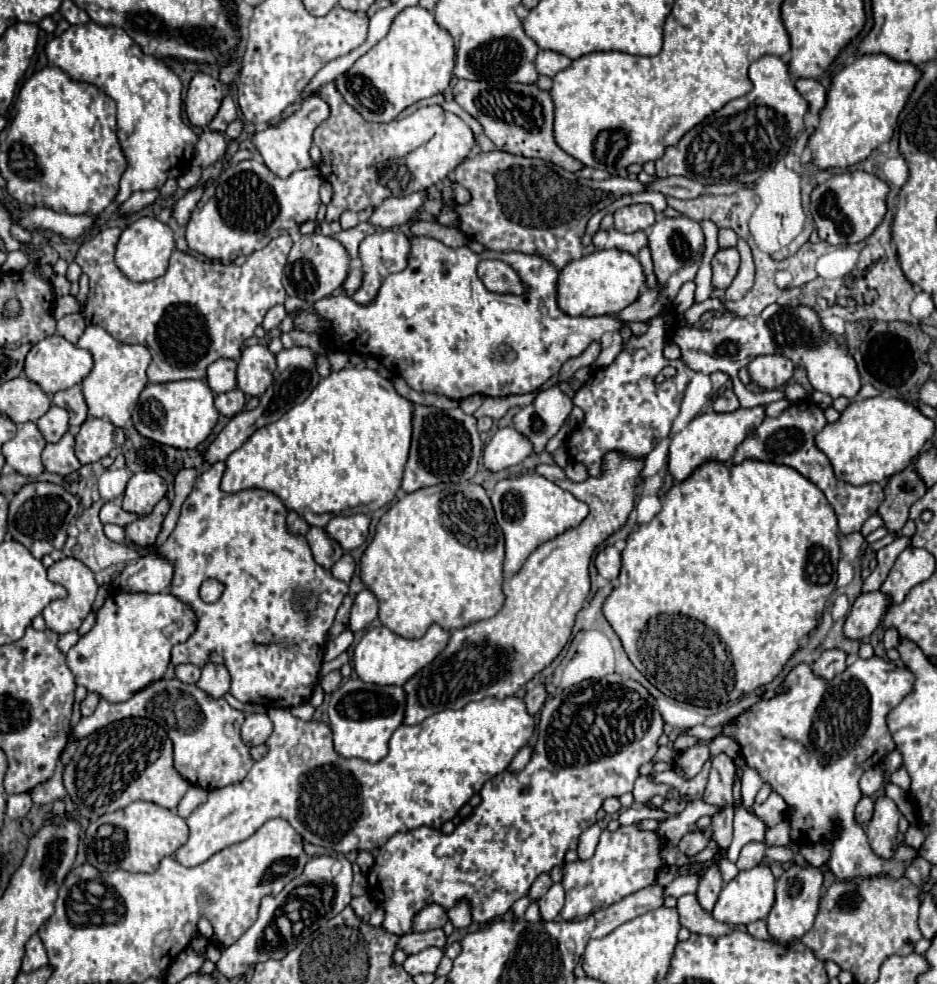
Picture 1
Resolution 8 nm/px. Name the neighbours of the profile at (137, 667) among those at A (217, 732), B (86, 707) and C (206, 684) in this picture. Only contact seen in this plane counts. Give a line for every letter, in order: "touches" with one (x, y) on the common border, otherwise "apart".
A: touches (132, 695)
B: touches (95, 693)
C: apart

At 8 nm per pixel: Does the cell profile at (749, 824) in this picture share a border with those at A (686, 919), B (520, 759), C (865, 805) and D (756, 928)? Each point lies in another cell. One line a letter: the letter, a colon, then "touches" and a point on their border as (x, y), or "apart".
A: apart
B: apart
C: apart
D: apart

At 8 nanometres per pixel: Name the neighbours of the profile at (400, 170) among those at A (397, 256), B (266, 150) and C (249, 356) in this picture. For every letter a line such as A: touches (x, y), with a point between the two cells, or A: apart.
A: apart
B: touches (324, 119)
C: apart

